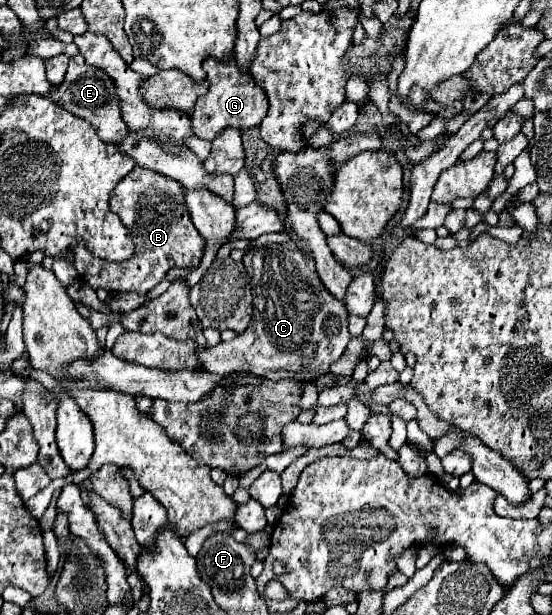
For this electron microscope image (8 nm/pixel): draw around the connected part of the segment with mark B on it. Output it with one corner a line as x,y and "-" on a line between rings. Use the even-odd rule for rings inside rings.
135,167
113,191
109,199
111,211
115,211
121,223
131,231
135,243
135,255
123,263
103,263
103,259
93,257
85,243
73,243
69,249
73,253
73,265
91,289
105,289
107,293
149,293
173,267
195,269
203,257
203,237
191,223
187,207
183,203
183,187
171,177
151,173
143,167

